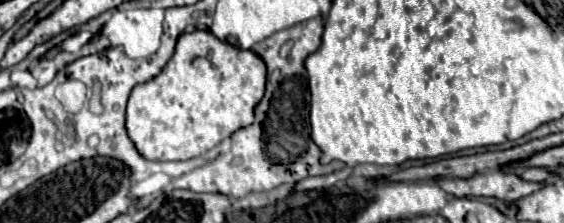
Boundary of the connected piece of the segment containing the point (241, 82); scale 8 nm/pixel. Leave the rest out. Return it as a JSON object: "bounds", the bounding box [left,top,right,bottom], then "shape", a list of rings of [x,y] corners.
{"bounds":[127,31,265,161],"shape":[[[211,31],[183,33],[163,71],[151,81],[137,85],[127,103],[127,133],[135,149],[149,161],[185,161],[199,157],[231,137],[237,129],[253,123],[253,109],[265,93],[265,63],[251,51],[241,51],[219,41]]]}

